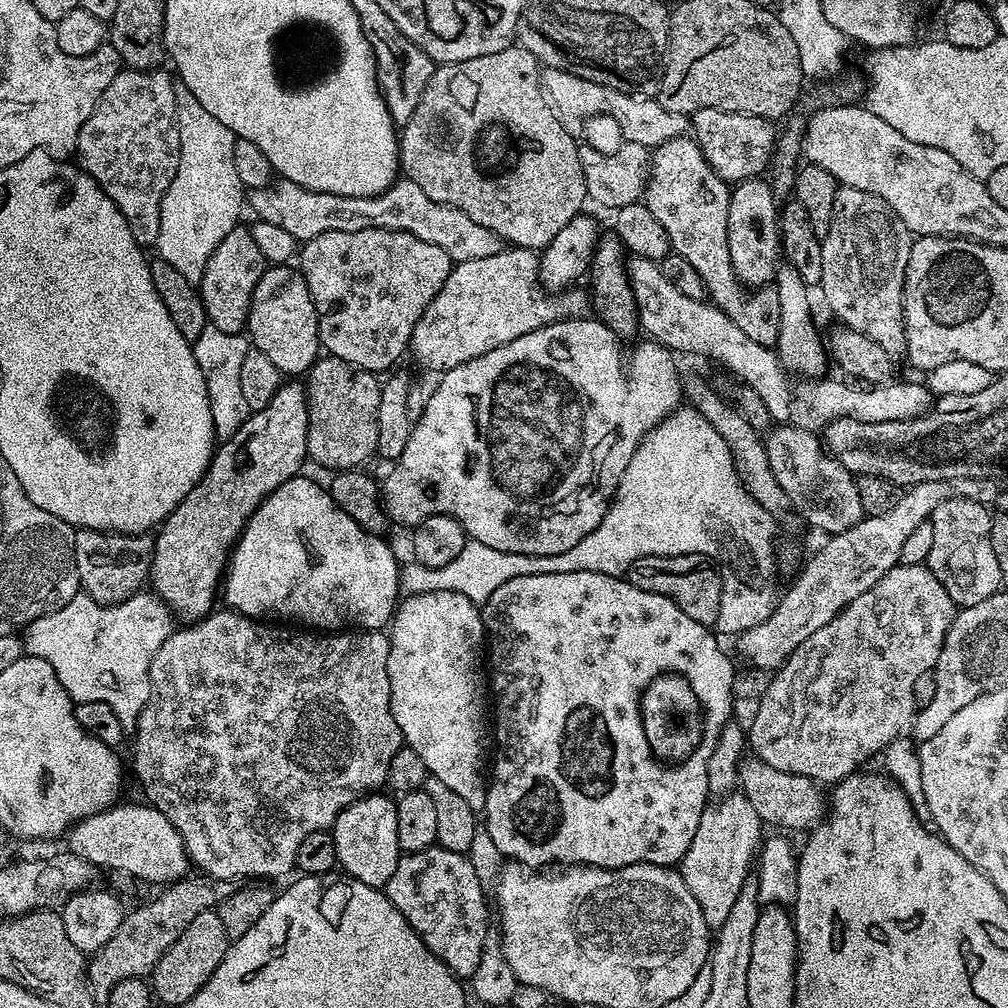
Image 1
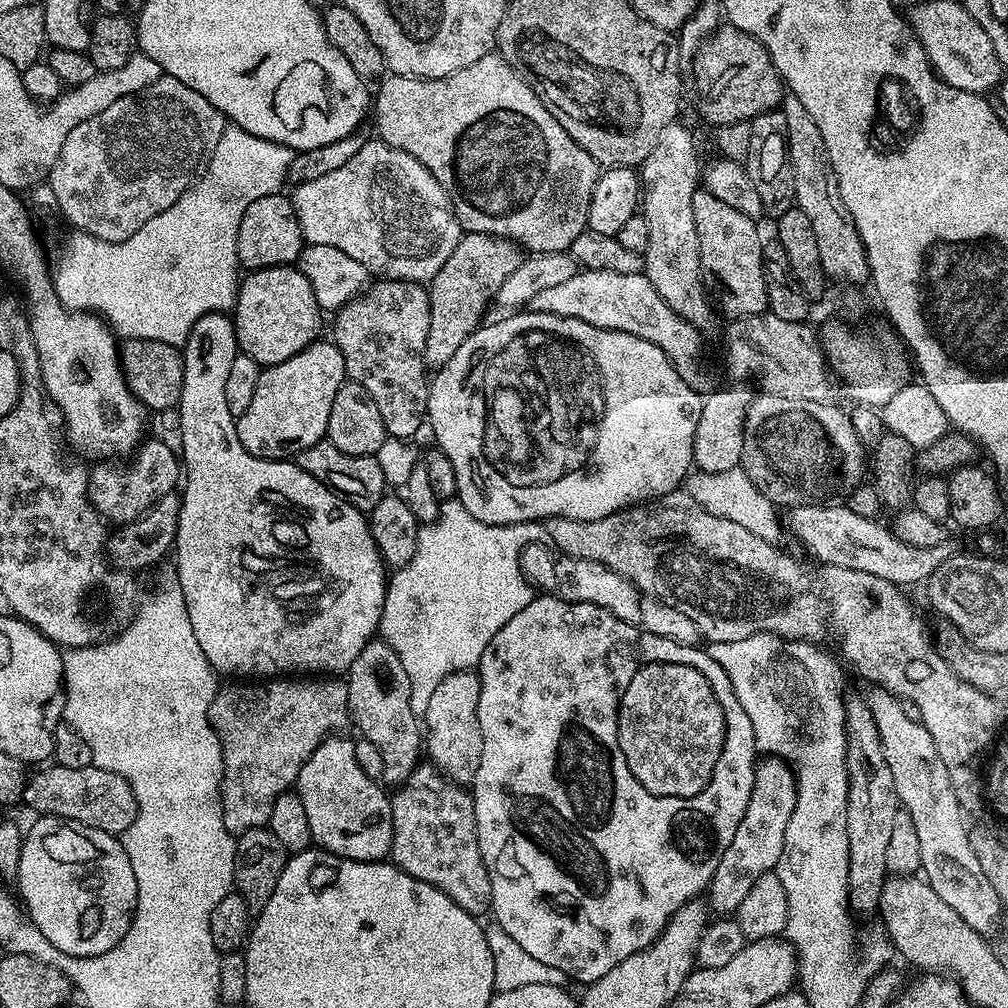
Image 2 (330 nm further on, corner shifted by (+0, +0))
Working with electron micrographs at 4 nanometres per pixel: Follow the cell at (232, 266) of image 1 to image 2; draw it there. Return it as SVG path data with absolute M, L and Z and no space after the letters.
M287 195L258 198L258 202L250 202L250 206L246 206L246 214L242 214L242 226L238 226L238 258L245 269L295 265L305 243L296 211Z

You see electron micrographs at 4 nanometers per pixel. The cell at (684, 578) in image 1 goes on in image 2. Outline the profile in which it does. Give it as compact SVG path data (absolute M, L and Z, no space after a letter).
M687 490L668 492L643 504L633 504L606 518L575 520L551 516L543 521L543 525L551 547L556 547L557 553L602 562L602 566L634 582L638 590L658 598L663 604L674 604L692 613L697 621L704 622L707 616L721 616L724 620L748 620L752 616L753 629L774 632L785 640L806 640L818 645L823 645L827 636L844 640L843 663L849 669L852 667L862 679L869 680L869 685L885 688L901 700L914 702L918 710L922 710L920 723L930 730L930 738L934 738L938 758L942 758L942 766L946 766L950 774L954 798L958 798L965 813L979 810L984 792L986 796L986 780L980 758L989 736L992 736L999 711L994 703L984 699L984 694L960 681L947 661L937 654L929 633L924 633L923 622L916 617L911 602L904 597L903 587L863 570L832 564L817 567L817 572L812 573L806 565L787 556L780 546L758 538L758 534L750 534L746 526L738 526L738 522L730 522L730 518L710 514L694 502Z

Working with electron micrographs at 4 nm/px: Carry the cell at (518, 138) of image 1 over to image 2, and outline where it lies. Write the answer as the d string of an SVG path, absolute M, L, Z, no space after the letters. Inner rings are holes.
M489 54L483 56L474 66L466 66L449 76L434 78L433 80L424 80L420 76L394 76L385 75L379 81L378 87L374 92L374 116L376 112L376 132L375 135L384 143L392 148L402 150L410 154L446 190L446 194L452 203L452 209L456 211L456 217L460 219L460 226L464 232L481 232L491 236L501 236L507 240L513 240L520 245L521 249L527 250L532 254L542 252L568 252L572 247L574 238L582 234L588 226L588 215L590 214L590 198L594 194L594 186L598 182L602 168L596 160L566 134L566 130L556 121L556 113L547 108L534 94L531 84L523 76L517 74L510 65L504 61L504 57L499 54ZM492 116L504 116L504 124L491 124Z

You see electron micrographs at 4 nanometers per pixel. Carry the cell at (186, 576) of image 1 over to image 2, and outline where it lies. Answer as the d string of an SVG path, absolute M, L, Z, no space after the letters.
M317 339L294 358L267 365L261 371L250 406L236 417L238 438L250 454L263 460L287 460L327 437L330 406L334 406L334 394L338 394L346 373L338 346L325 340Z

